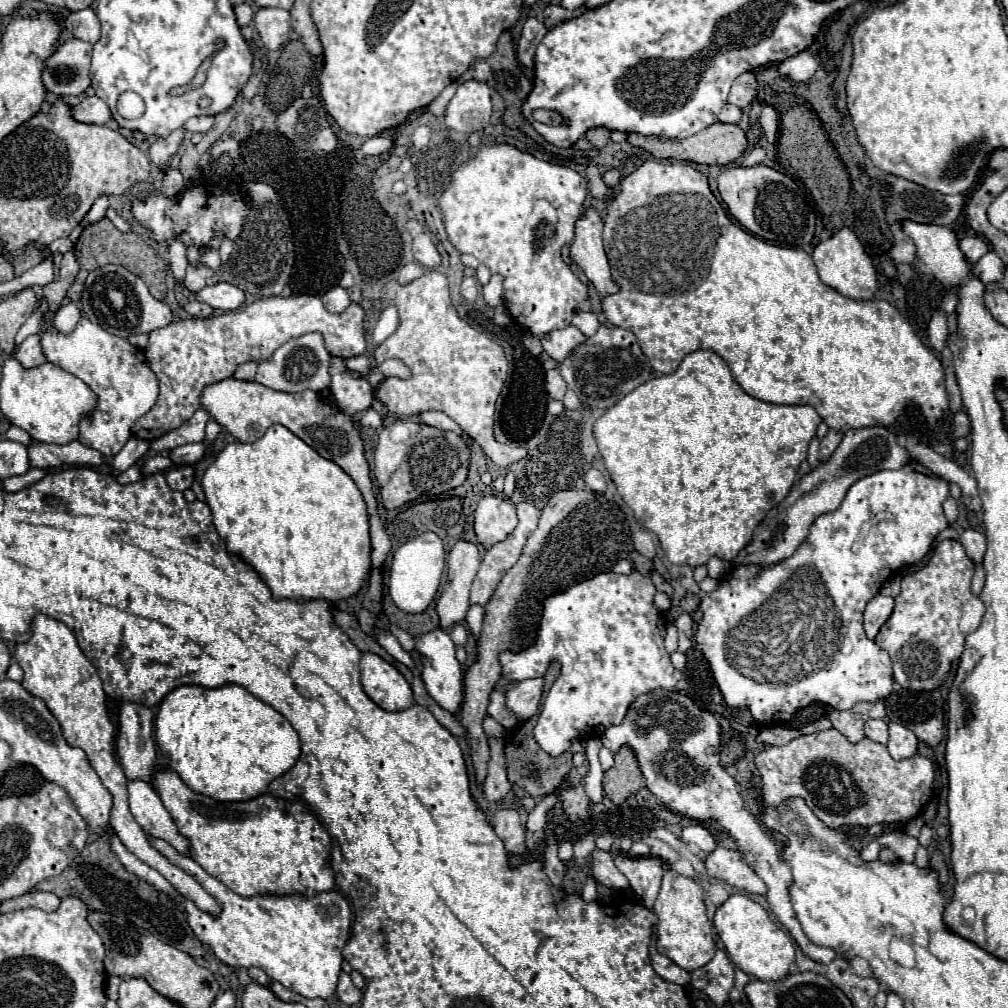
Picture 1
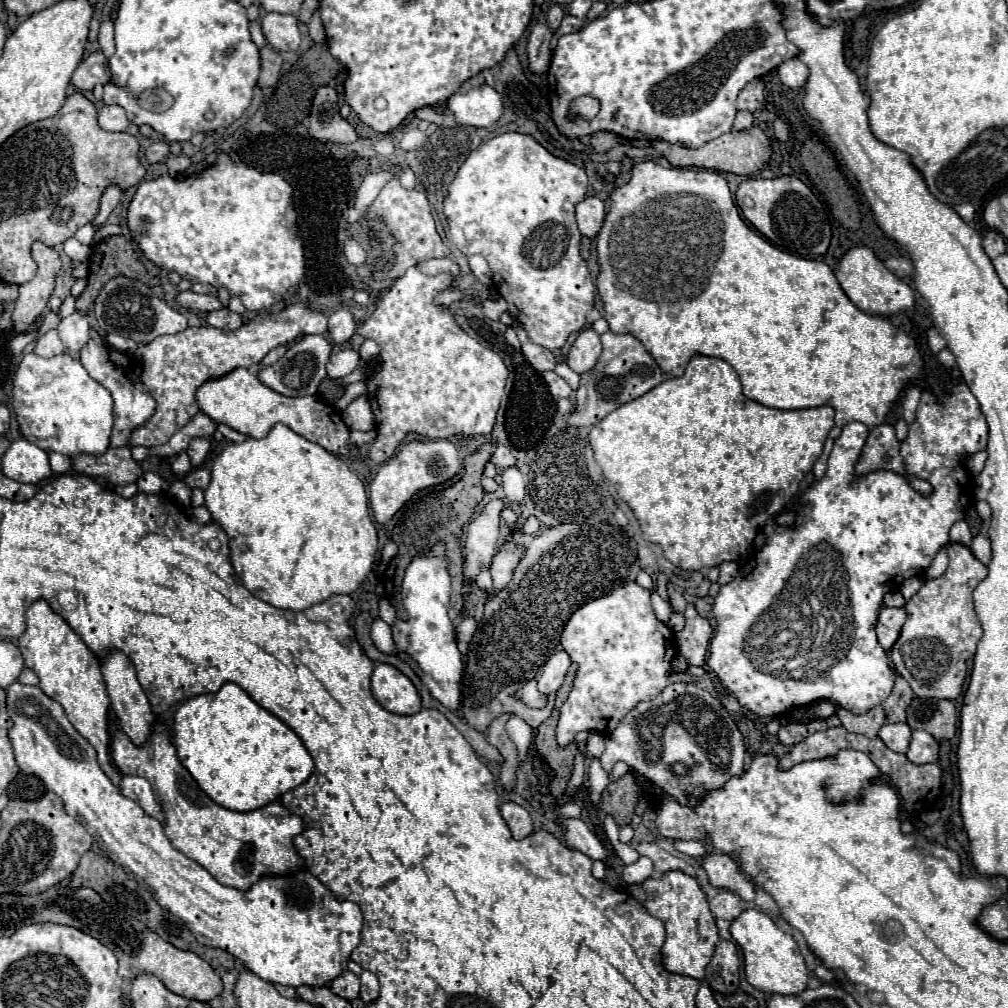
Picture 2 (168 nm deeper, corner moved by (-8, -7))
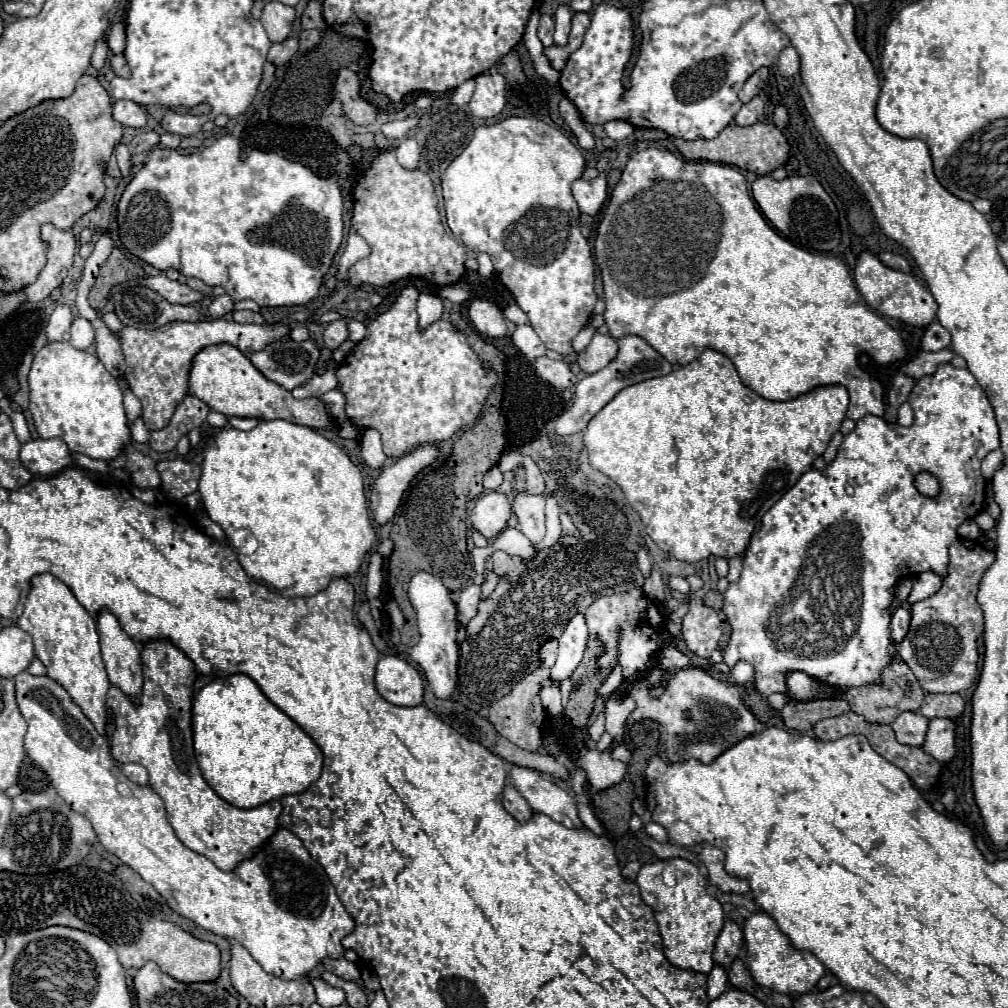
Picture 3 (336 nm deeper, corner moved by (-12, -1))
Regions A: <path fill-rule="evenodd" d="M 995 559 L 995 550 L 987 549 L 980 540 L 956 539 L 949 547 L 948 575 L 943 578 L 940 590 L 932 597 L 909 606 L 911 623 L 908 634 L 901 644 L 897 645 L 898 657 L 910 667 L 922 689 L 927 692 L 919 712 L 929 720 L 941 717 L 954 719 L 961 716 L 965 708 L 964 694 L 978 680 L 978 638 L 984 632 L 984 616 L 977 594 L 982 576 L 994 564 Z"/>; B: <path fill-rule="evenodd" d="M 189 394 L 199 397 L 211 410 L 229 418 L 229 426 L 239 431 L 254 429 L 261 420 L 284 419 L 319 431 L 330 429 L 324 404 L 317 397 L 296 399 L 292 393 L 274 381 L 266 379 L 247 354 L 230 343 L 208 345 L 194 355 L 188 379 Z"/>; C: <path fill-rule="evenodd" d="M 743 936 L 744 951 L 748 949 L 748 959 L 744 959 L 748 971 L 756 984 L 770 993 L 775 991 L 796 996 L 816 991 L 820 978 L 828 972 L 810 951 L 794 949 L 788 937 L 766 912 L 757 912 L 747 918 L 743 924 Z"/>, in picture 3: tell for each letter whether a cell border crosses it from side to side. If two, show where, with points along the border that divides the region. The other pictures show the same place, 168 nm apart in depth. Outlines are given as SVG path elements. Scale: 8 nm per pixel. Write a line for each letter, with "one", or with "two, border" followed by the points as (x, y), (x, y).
A: two, border (927, 693), (960, 693), (963, 695)
B: two, border (229, 418), (232, 416), (253, 416), (261, 419)
C: one

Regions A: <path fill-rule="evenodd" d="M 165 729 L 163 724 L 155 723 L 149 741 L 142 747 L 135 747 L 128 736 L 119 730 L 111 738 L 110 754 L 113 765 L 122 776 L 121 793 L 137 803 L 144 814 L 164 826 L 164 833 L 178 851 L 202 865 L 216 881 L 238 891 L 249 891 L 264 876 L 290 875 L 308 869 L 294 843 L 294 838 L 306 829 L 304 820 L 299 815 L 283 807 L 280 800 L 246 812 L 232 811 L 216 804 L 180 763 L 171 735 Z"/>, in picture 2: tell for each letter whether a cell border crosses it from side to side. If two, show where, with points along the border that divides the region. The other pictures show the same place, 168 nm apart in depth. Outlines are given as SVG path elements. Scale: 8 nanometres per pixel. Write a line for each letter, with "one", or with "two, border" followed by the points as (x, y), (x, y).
A: two, border (122, 776), (137, 774), (147, 780), (164, 815), (164, 826)

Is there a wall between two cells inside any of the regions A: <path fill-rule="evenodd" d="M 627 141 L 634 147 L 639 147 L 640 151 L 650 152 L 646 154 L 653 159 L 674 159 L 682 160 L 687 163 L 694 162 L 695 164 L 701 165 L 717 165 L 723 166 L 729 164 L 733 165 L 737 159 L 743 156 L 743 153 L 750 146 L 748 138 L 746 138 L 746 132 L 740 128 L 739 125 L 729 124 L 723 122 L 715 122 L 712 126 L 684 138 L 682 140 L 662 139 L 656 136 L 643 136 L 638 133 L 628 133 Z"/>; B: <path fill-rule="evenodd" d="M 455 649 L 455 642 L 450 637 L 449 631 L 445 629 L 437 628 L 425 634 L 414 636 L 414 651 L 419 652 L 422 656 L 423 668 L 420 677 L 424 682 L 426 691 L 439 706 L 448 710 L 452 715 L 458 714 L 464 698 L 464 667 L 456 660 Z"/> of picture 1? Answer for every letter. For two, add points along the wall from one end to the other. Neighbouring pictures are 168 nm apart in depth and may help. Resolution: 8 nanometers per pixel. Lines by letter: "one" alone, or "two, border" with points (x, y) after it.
A: one
B: one

